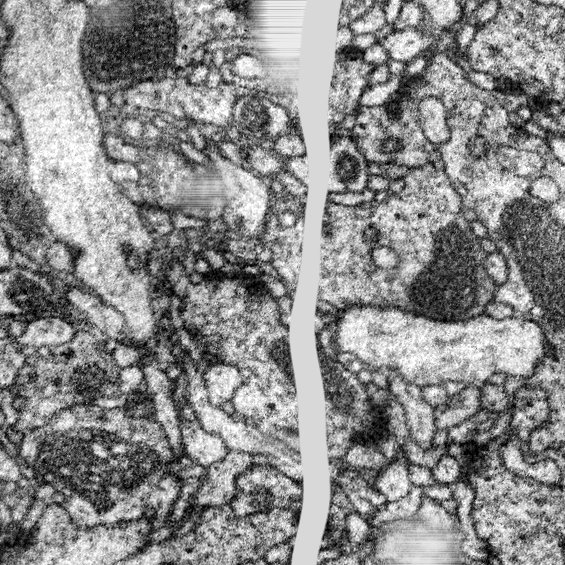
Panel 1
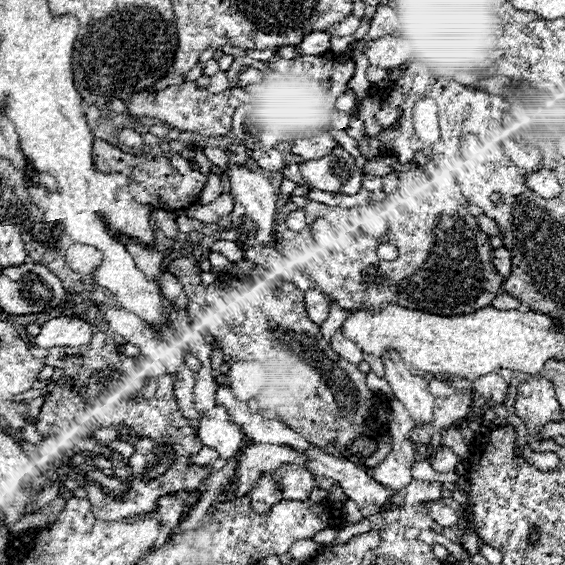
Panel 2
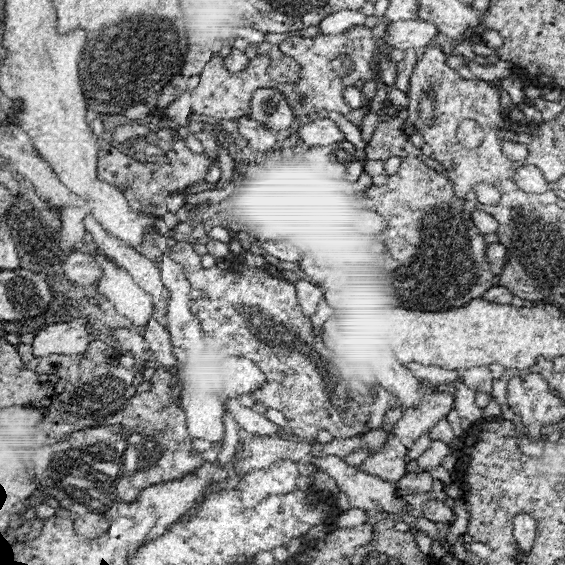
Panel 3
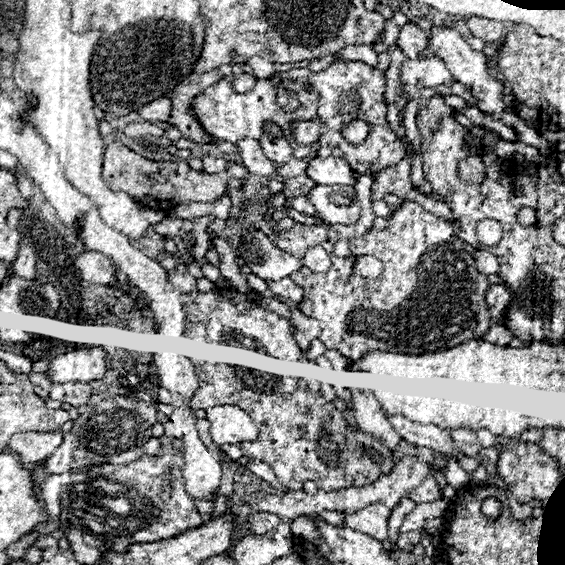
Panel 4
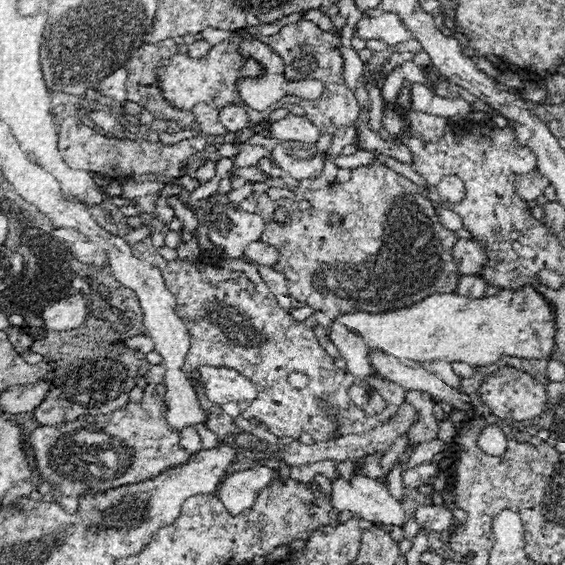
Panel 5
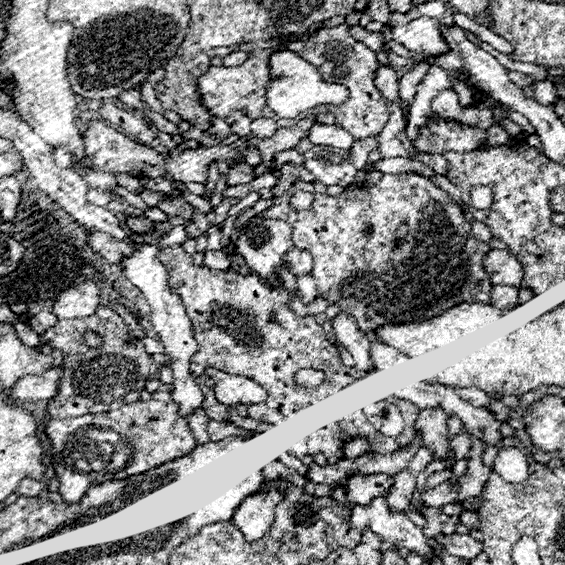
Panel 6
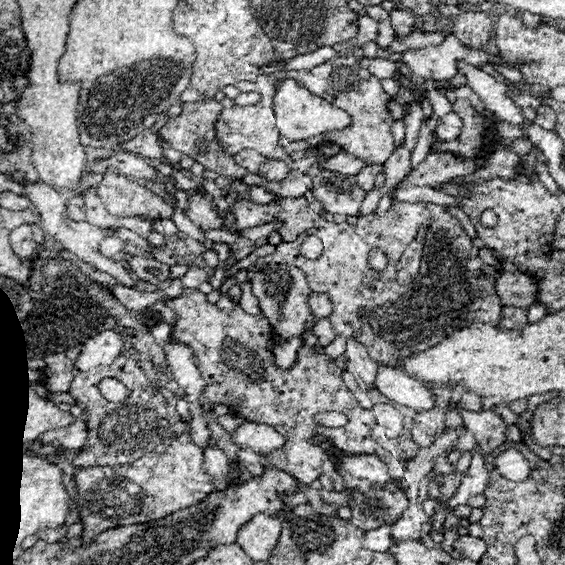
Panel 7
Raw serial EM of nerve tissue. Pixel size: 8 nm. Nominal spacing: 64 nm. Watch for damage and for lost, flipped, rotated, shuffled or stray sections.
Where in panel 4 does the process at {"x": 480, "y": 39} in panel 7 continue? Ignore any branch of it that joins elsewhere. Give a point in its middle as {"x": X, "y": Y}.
{"x": 491, "y": 31}

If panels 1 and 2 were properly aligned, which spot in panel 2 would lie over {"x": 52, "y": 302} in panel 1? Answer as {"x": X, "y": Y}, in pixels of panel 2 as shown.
{"x": 67, "y": 305}

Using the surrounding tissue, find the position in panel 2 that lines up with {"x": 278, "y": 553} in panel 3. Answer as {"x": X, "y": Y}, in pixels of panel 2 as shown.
{"x": 288, "y": 559}

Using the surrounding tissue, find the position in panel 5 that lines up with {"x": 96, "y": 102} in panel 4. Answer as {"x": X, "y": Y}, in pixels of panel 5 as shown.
{"x": 51, "y": 80}

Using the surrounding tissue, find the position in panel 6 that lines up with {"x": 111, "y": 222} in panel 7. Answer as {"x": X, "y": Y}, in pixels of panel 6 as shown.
{"x": 97, "y": 173}

